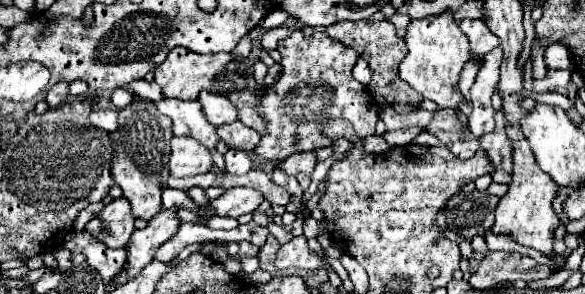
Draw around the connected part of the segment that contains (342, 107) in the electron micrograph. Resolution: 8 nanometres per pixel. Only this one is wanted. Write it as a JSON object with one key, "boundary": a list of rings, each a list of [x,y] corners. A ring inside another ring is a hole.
{"boundary":[[[295,30],[289,38],[281,40],[277,50],[283,56],[281,78],[259,92],[259,104],[255,106],[257,114],[267,124],[267,136],[261,136],[255,146],[255,154],[259,158],[283,162],[293,152],[309,152],[331,146],[333,138],[323,134],[323,124],[331,118],[345,118],[351,122],[359,138],[375,132],[379,108],[375,106],[373,96],[367,94],[367,88],[351,78],[351,68],[359,56],[355,50],[343,46],[327,34],[317,32],[305,36],[301,30]]]}

